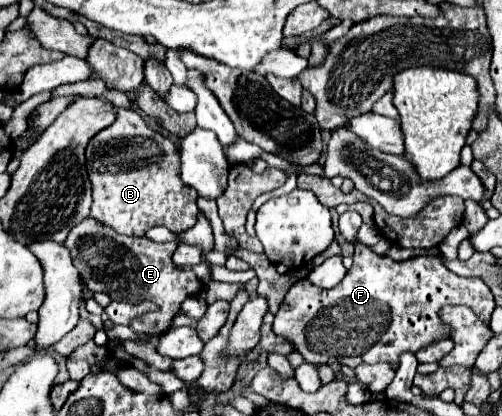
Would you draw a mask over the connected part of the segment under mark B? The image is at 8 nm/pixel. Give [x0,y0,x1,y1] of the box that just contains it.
[86,108,200,236]

